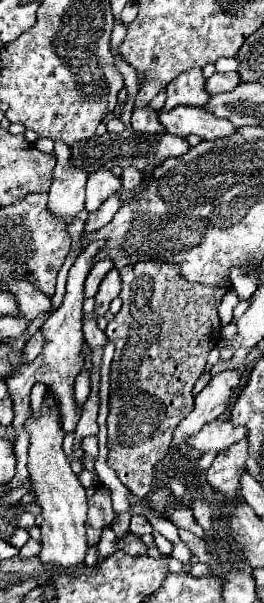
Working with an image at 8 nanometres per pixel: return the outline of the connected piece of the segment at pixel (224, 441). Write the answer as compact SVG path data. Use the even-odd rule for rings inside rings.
M211 421L211 423L205 423L203 429L189 437L189 445L207 453L207 451L225 451L229 449L233 443L237 443L239 439L247 437L247 429L245 427L235 427L231 421Z

